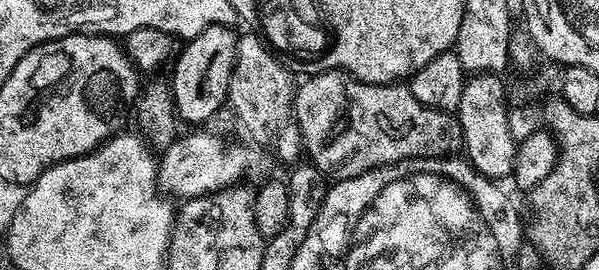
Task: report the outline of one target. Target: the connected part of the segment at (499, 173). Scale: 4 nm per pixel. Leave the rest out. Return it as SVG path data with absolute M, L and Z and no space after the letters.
M477 72L466 77L463 96L455 112L457 122L461 126L464 153L469 153L468 161L474 170L490 180L502 180L501 178L505 177L508 179L512 175L518 148L509 127L506 83L497 78L500 77L493 72Z

